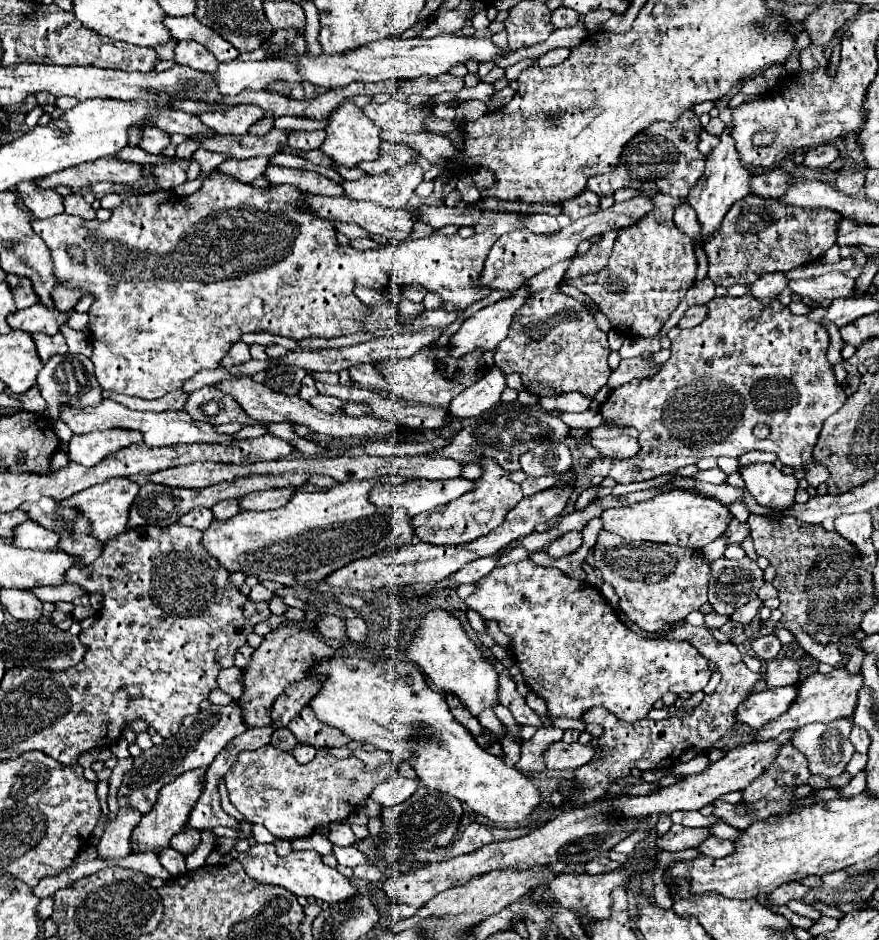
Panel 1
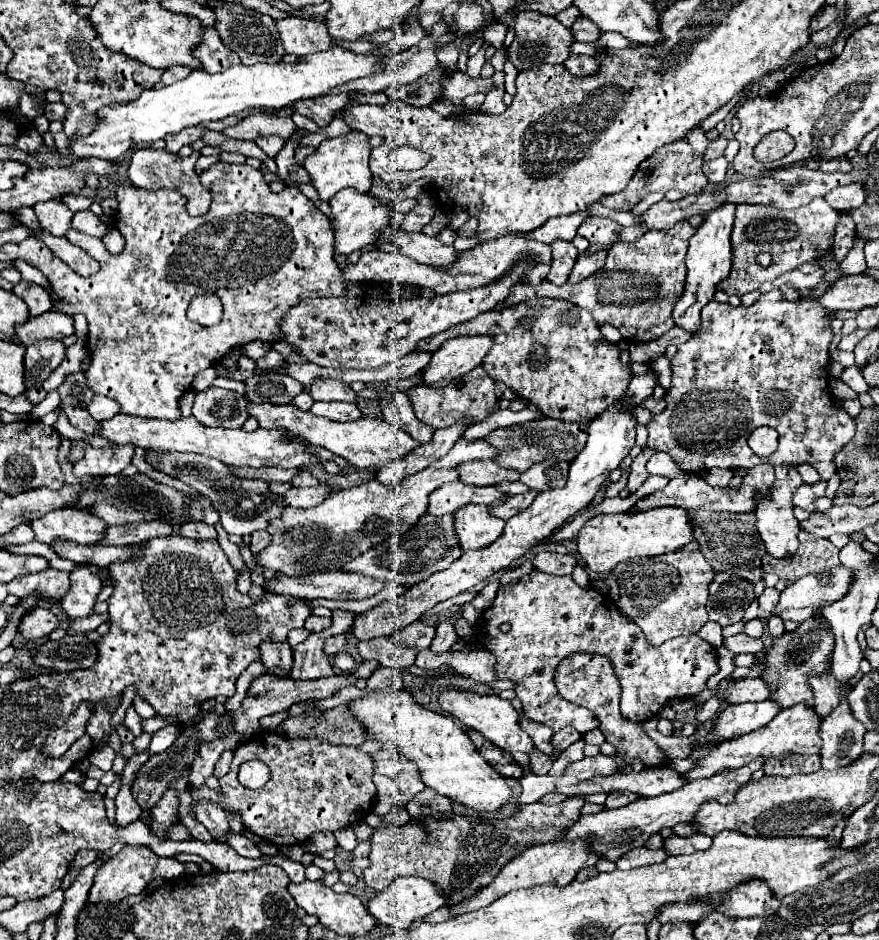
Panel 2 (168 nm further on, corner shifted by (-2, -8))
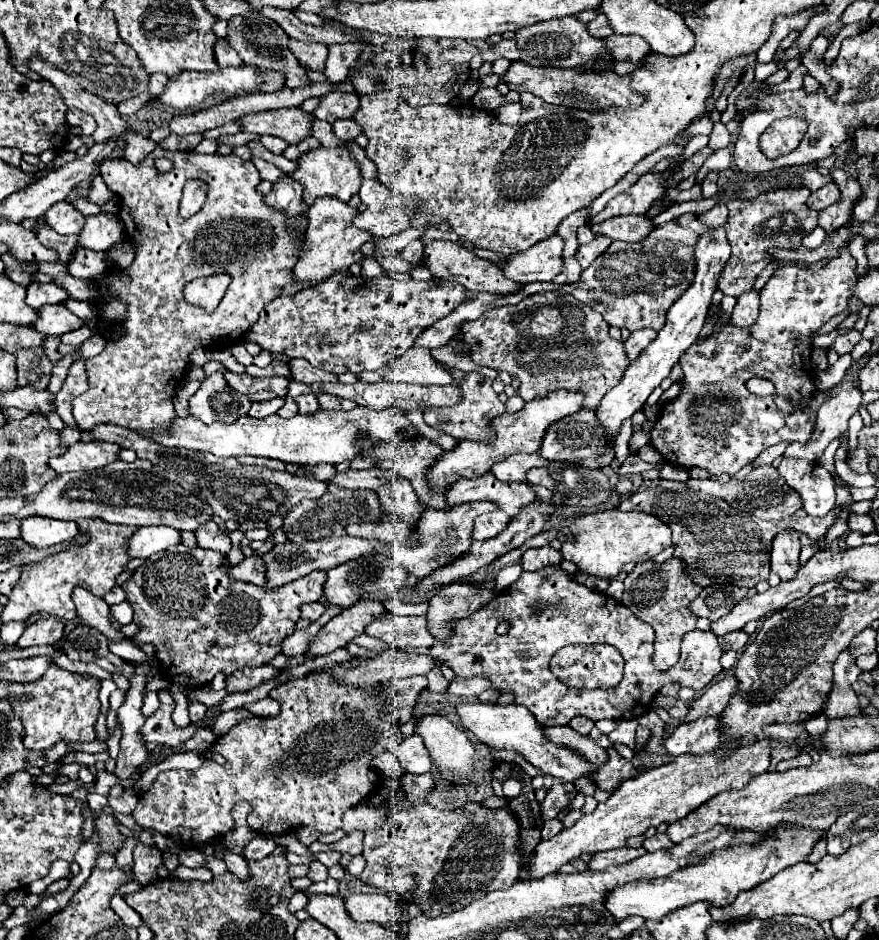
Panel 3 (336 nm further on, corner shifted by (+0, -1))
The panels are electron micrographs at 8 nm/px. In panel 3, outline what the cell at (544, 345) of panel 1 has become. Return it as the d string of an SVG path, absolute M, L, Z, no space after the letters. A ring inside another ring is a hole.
M547 291L525 297L517 305L505 305L499 309L491 309L483 313L475 321L465 321L461 325L463 343L469 345L469 357L481 367L493 367L497 371L507 371L509 375L519 379L519 395L523 401L531 401L535 397L545 397L549 391L581 391L585 395L583 409L597 409L603 395L615 387L631 363L621 341L609 337L609 325L591 311L585 303L577 301L569 293Z

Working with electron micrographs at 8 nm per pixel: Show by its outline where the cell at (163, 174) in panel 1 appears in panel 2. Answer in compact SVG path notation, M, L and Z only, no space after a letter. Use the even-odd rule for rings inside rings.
M149 146L133 148L131 150L131 164L129 164L129 180L139 188L173 188L179 190L187 198L187 212L189 216L203 216L211 204L209 190L199 182L199 176L195 172L195 162L201 156L201 152L193 152L187 158L181 158L179 154L173 154L169 150L155 150Z

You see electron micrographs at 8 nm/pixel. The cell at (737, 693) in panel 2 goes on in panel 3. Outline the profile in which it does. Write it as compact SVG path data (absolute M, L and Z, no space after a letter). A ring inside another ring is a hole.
M723 675L719 681L715 681L697 701L691 703L689 713L685 715L683 721L695 721L701 715L717 715L721 713L729 699L737 691L737 679L733 675Z

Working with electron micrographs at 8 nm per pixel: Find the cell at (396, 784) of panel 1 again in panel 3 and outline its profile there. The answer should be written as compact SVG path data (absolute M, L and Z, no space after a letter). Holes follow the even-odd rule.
M411 735L409 739L403 739L403 743L397 745L395 755L399 757L405 773L421 775L431 771L431 759L419 735Z

